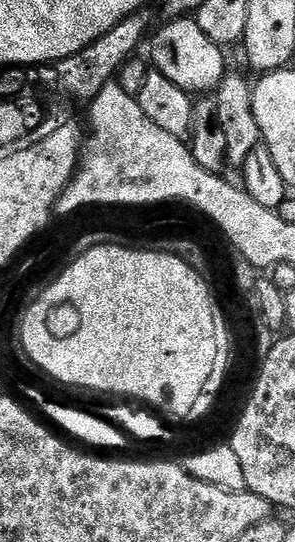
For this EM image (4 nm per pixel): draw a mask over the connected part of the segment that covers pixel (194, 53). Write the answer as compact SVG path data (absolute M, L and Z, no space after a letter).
M175 17L167 23L159 32L154 32L151 43L150 62L154 70L160 71L173 85L177 85L183 91L195 97L203 97L208 93L218 92L223 80L229 74L229 64L224 48L218 47L209 37L205 37L205 32L201 25L196 23L191 17Z

